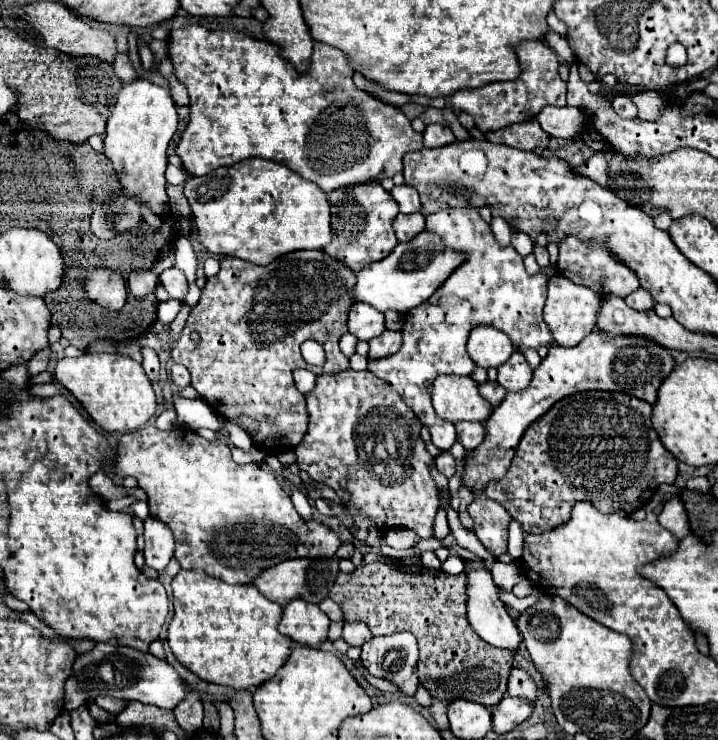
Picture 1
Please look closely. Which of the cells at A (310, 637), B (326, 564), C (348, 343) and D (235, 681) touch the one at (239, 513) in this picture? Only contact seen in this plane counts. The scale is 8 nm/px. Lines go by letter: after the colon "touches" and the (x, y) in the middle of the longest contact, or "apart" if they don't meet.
A: apart
B: touches (289, 559)
C: apart
D: touches (216, 577)

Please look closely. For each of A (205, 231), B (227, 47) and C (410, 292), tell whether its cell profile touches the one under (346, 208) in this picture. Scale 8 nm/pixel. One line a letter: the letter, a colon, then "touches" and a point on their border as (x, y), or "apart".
A: touches (330, 220)
B: touches (353, 186)
C: touches (379, 259)

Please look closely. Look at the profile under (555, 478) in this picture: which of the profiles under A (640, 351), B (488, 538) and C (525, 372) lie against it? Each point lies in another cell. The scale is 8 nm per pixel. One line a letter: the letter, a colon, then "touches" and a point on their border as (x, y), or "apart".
A: touches (594, 390)
B: touches (498, 503)
C: apart

